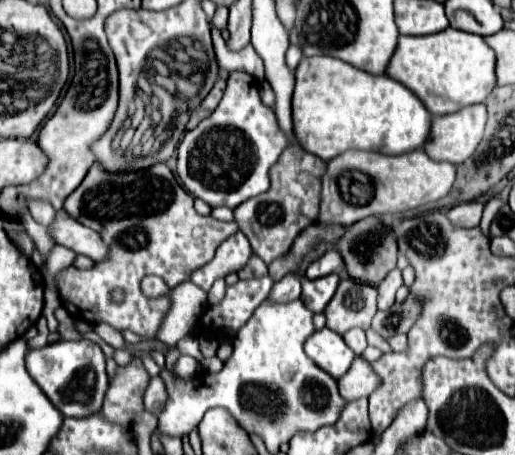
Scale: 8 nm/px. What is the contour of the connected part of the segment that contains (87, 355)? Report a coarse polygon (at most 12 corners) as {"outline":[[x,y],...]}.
{"outline":[[56,341],[24,357],[64,417],[90,417],[108,389],[102,349]]}

